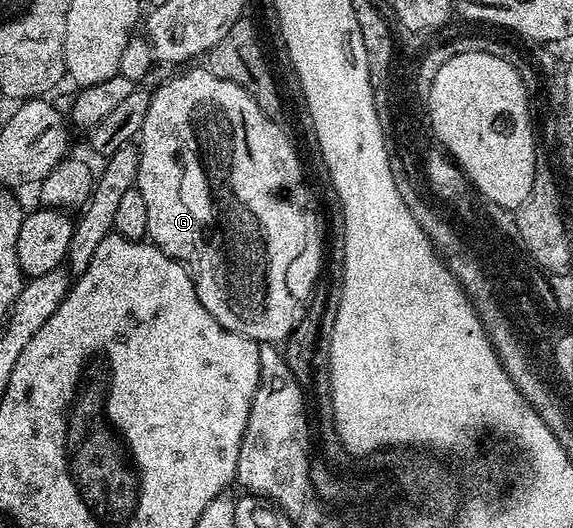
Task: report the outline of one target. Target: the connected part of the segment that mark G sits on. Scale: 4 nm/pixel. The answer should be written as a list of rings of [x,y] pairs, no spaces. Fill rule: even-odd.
[[[199,65],[184,75],[175,75],[172,79],[165,80],[159,88],[151,91],[149,113],[145,113],[145,125],[137,136],[137,186],[141,197],[145,197],[149,213],[147,235],[150,242],[162,249],[171,259],[178,259],[186,266],[191,272],[191,278],[195,280],[201,305],[209,309],[209,313],[222,327],[249,337],[260,345],[279,345],[290,337],[291,331],[308,312],[309,300],[320,282],[319,270],[323,267],[323,235],[319,232],[319,219],[315,216],[311,195],[303,184],[303,167],[299,164],[299,155],[295,152],[290,137],[275,123],[278,122],[265,114],[257,101],[253,101],[253,97],[249,97],[249,93],[241,89],[241,85],[233,85],[233,81],[225,81],[207,70],[206,66]]]

